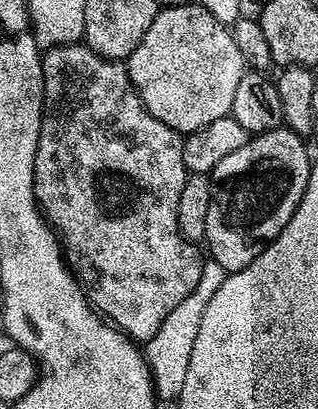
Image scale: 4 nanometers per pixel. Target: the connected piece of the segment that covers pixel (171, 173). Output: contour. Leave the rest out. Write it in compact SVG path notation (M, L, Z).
M87 43L57 44L43 53L44 62L44 116L40 119L40 137L36 151L36 178L42 185L42 192L48 195L48 208L52 211L51 223L58 229L63 243L88 259L88 264L97 272L96 289L90 292L90 300L105 321L111 322L125 336L136 342L147 342L154 338L178 301L184 300L198 286L205 261L195 243L184 239L178 224L178 198L182 198L182 186L190 175L182 160L184 136L170 126L158 122L146 110L138 90L132 85L127 67L119 60L107 60L99 56Z

